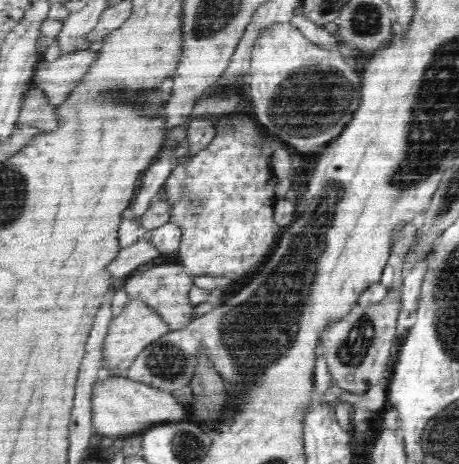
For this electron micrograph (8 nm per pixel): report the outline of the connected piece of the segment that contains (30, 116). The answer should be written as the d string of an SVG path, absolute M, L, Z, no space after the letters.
M30 87L23 96L18 123L26 127L38 127L46 131L58 129L58 117L56 109L48 103L48 96L36 87Z

